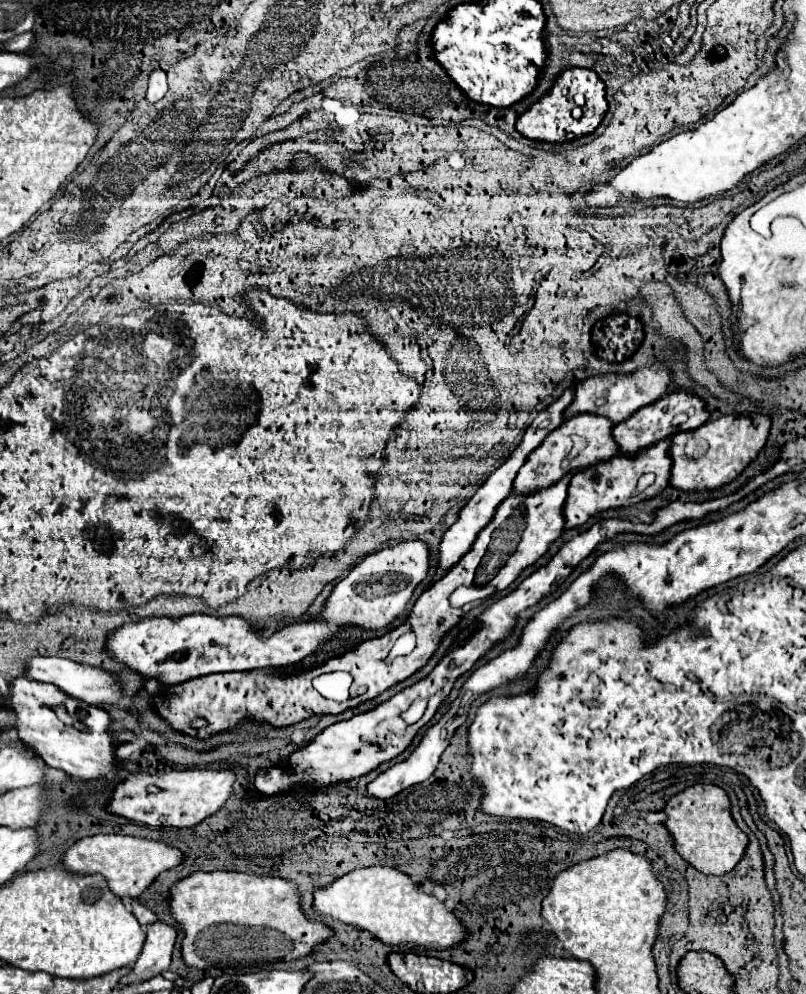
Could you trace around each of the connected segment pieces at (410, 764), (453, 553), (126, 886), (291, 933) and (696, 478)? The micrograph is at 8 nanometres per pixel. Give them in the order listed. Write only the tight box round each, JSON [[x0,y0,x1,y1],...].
[[367,714,447,800],[433,386,573,580],[61,834,183,898],[169,872,331,970],[671,414,771,490]]

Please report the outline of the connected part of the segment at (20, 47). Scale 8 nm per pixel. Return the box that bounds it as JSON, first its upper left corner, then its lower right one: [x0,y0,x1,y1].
[1,32,33,52]

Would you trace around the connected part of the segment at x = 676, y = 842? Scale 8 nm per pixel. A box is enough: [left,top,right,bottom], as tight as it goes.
[663,784,747,874]

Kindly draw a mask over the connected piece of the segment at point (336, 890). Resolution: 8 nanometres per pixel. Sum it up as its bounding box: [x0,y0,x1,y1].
[313,866,465,948]

